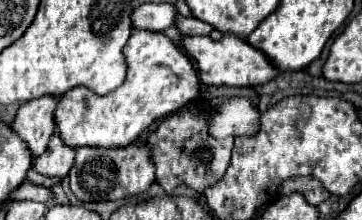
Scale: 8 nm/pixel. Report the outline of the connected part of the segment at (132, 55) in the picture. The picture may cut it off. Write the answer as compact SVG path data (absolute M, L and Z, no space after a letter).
M136 29L126 45L128 75L124 85L108 95L96 95L88 87L74 87L62 95L54 111L56 129L64 143L72 147L124 147L140 137L160 117L178 111L184 105L198 101L200 79L192 59L170 37L158 31Z

